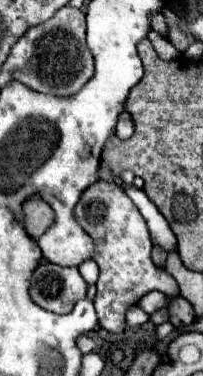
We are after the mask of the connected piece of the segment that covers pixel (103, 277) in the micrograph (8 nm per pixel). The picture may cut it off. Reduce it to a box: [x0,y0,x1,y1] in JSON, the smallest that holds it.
[74,185,179,333]

